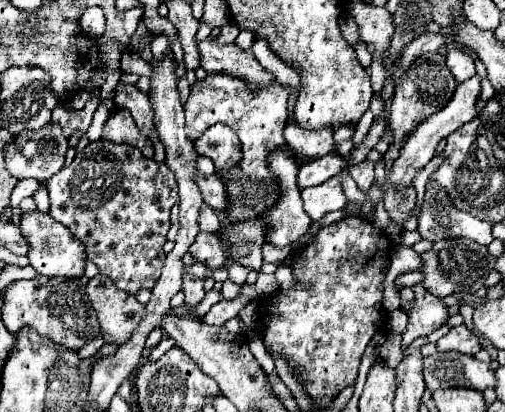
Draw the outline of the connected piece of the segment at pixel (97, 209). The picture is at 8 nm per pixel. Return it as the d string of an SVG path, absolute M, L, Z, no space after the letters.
M97 140L77 152L69 166L53 174L53 178L45 182L45 188L49 190L51 200L49 214L57 222L65 224L73 232L73 236L85 244L87 258L97 264L101 274L109 276L117 288L129 294L137 294L143 288L151 290L155 286L165 264L163 244L167 242L167 232L171 228L169 212L171 206L179 202L175 174L165 162L145 158L135 146L129 144Z

